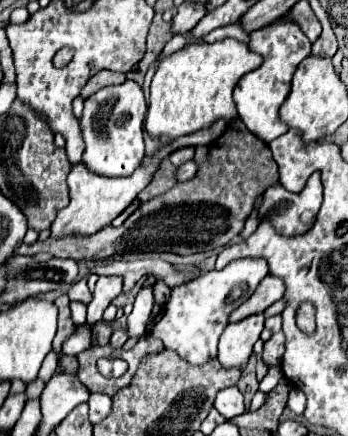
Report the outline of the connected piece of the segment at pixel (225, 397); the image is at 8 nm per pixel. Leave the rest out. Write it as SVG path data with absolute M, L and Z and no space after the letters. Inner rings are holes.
M231 386L231 388L225 388L217 394L213 406L219 410L219 414L227 420L239 416L245 412L245 404L243 404L243 394L239 392L237 386Z

